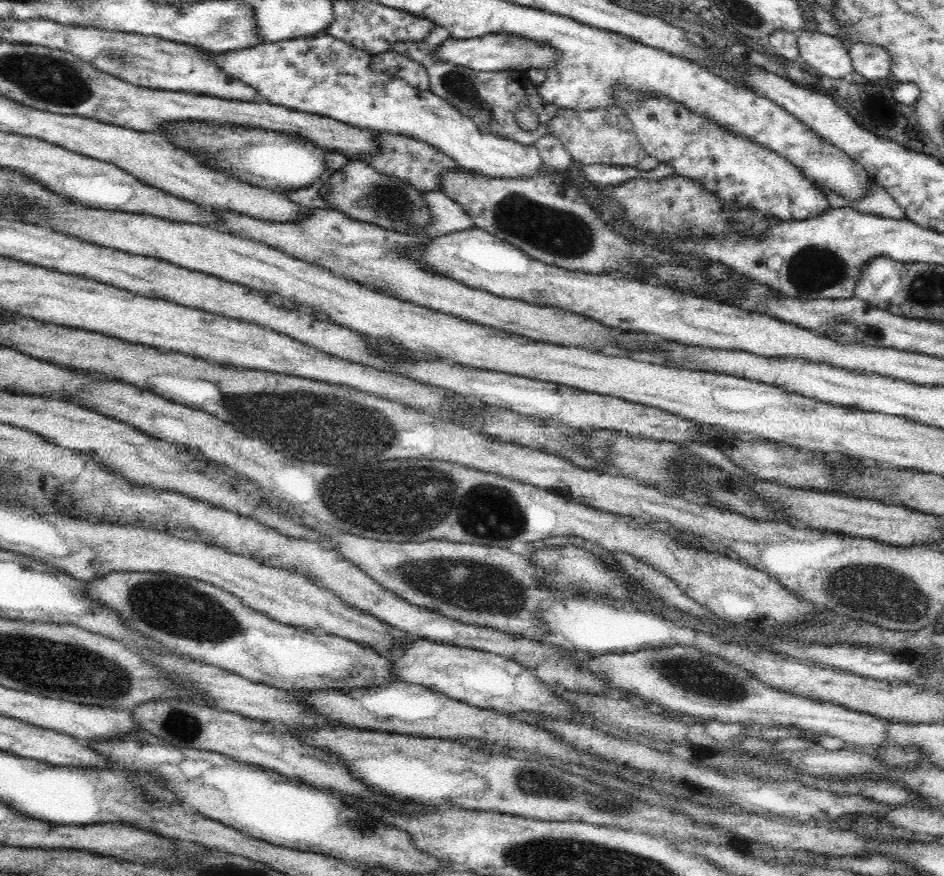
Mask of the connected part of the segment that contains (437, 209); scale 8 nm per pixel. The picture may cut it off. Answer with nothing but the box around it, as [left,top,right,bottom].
[421,190,475,239]

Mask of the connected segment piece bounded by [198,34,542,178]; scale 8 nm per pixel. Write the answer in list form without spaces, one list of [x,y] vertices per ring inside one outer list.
[[[319,34],[312,39],[300,37],[272,44],[261,42],[252,48],[228,52],[210,52],[202,48],[198,51],[222,73],[256,90],[260,101],[327,116],[370,131],[420,139],[448,155],[462,169],[474,173],[490,178],[518,178],[536,174],[542,164],[535,144],[520,144],[495,132],[480,130],[471,118],[433,93],[413,88],[390,73],[370,71],[369,52],[330,35]]]

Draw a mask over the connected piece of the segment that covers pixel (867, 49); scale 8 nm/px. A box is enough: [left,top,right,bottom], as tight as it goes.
[848,43,890,80]

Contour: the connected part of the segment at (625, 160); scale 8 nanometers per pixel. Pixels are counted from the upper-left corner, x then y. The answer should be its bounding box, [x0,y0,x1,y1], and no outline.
[546,106,658,170]

